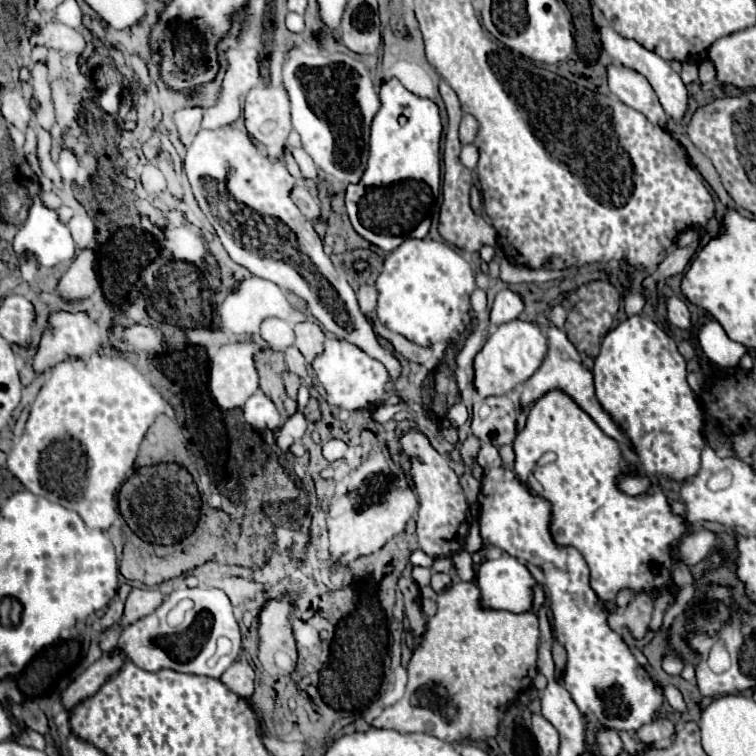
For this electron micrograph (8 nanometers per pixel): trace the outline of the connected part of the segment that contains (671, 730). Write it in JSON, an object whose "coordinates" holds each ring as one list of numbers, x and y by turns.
{"coordinates":[[657,719,657,721,641,727,635,735,637,735,637,739,641,739,645,743,657,743,661,739,669,739,671,735,675,735,675,725,669,719]]}

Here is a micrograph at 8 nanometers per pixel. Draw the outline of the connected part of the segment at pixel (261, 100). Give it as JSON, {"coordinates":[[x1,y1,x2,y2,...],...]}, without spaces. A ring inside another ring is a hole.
{"coordinates":[[265,85,265,87,253,87,245,97,245,127,247,133,265,147,265,153,269,157,283,159,283,153,287,149,287,135,291,133,291,117,289,117,289,97,283,85]]}

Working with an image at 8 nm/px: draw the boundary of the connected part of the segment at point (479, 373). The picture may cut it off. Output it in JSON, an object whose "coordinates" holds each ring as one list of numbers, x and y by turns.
{"coordinates":[[509,321,499,325,483,345,483,349,477,353,473,361,475,377,473,387,479,397,491,397,491,395,505,395,515,389,515,385,525,383,541,365,543,357,547,353,547,337,545,333,531,321]]}

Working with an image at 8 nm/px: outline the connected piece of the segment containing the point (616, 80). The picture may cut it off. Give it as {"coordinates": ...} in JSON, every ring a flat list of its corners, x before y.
{"coordinates":[[613,63,607,69,609,75,609,89,613,95,617,95,625,105,641,111,651,123,661,125,661,129,667,129,667,113,661,109,661,103,657,101,657,95,653,93,651,85,641,77,637,71,631,71,623,65]]}

